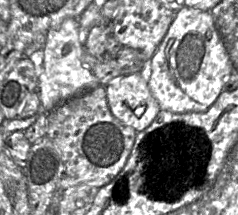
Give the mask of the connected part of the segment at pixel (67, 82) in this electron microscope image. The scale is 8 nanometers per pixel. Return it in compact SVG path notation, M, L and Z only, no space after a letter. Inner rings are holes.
M67 18L58 27L47 32L43 47L43 70L38 87L42 112L51 112L62 102L100 86L93 72L82 64L84 50L79 41L79 22L76 18Z

